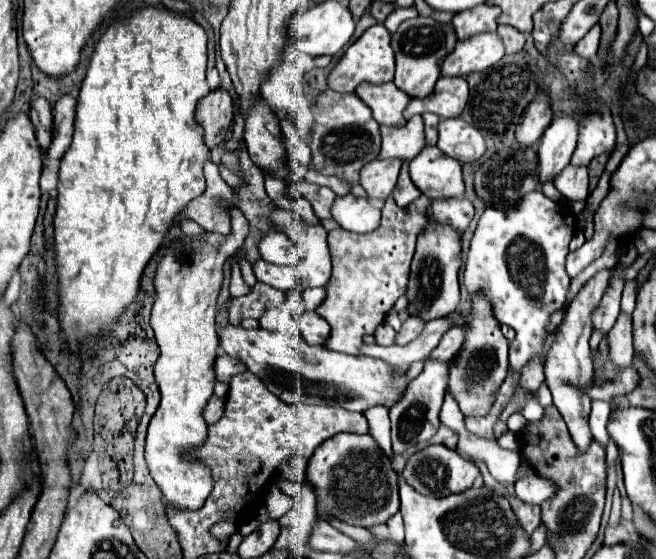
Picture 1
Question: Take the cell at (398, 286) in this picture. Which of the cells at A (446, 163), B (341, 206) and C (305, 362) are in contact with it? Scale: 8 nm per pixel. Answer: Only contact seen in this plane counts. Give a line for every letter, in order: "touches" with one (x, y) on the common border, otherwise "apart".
A: touches (426, 196)
B: touches (368, 231)
C: touches (340, 351)

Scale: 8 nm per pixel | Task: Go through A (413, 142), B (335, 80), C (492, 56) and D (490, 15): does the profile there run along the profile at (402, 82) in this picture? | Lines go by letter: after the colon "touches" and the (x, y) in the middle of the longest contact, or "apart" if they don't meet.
A: apart
B: touches (394, 57)
C: touches (445, 58)
D: touches (455, 32)

